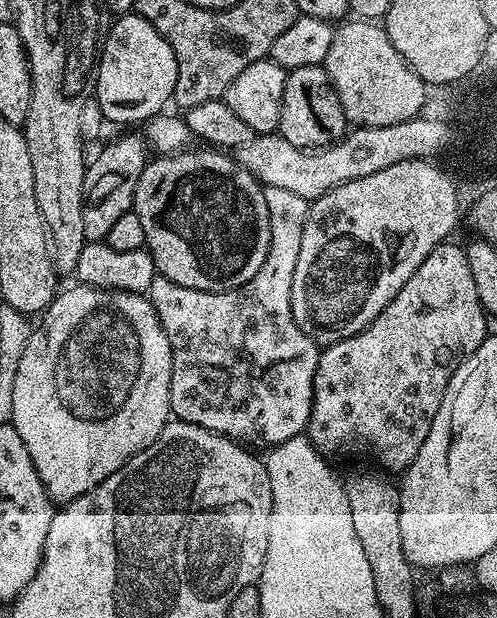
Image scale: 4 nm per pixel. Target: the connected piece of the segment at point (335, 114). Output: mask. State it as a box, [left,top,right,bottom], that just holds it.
[278,64,349,150]

